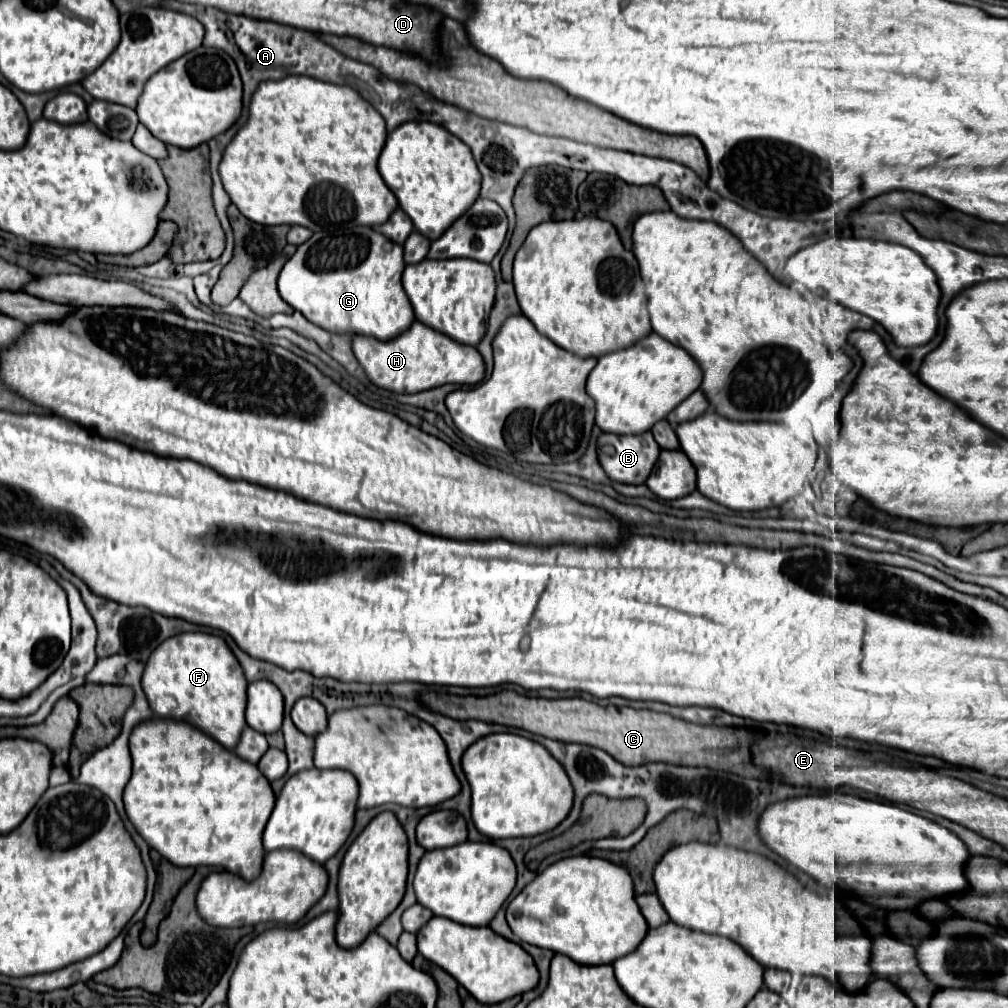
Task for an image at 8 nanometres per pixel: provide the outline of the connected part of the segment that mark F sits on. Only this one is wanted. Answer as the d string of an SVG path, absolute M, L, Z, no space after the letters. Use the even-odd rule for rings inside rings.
M180 633L166 639L150 655L142 689L158 717L186 721L226 749L234 749L246 727L246 677L222 637L210 633Z

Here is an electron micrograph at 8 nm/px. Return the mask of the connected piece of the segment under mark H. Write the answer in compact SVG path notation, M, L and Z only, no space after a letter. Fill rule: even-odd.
M414 321L412 327L392 341L378 341L364 335L354 335L352 351L360 365L364 367L368 379L394 393L420 393L446 383L456 385L476 385L484 379L486 367L484 359L476 347L462 345L420 321Z

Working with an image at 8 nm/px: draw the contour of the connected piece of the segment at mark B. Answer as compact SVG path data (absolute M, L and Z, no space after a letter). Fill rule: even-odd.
M650 431L640 435L602 433L598 437L598 459L606 475L620 483L640 485L658 461L660 447Z

